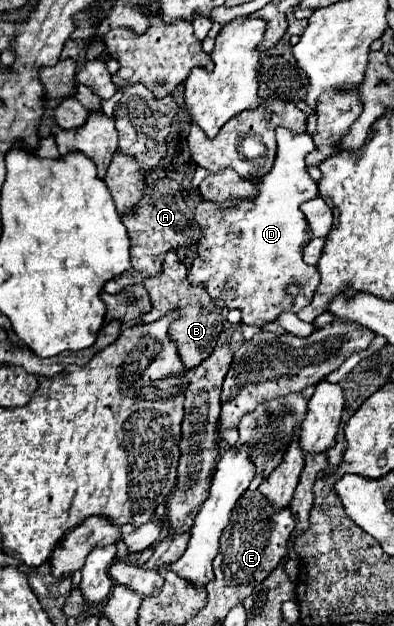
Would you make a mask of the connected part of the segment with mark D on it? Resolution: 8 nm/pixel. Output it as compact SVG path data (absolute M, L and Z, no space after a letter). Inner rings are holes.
M277 127L277 157L273 167L259 177L249 179L257 195L253 199L229 199L225 203L199 203L195 221L203 233L197 257L189 271L189 281L203 285L213 299L221 299L229 309L243 313L245 325L263 327L279 313L297 313L311 303L319 285L319 273L303 261L303 249L313 239L299 205L319 195L317 183L309 177L305 155L315 149L309 131L293 133ZM299 285L301 293L291 295L287 289Z

